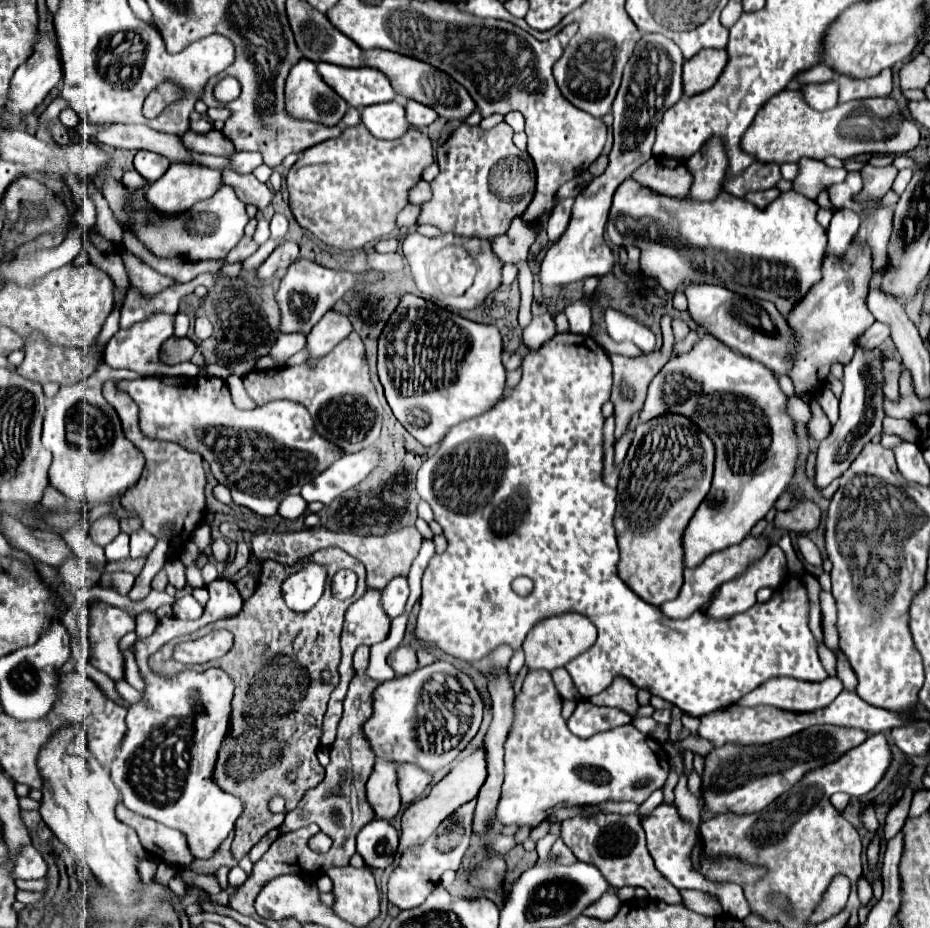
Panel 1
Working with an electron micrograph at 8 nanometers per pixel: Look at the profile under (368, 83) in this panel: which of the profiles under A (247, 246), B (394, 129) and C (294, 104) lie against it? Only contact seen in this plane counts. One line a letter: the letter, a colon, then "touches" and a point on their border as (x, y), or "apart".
A: apart
B: touches (379, 103)
C: touches (330, 86)

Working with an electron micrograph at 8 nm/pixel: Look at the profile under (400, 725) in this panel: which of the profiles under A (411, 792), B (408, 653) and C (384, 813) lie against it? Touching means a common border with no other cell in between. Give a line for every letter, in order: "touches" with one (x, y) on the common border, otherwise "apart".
A: touches (411, 764)
B: touches (407, 673)
C: touches (387, 760)

